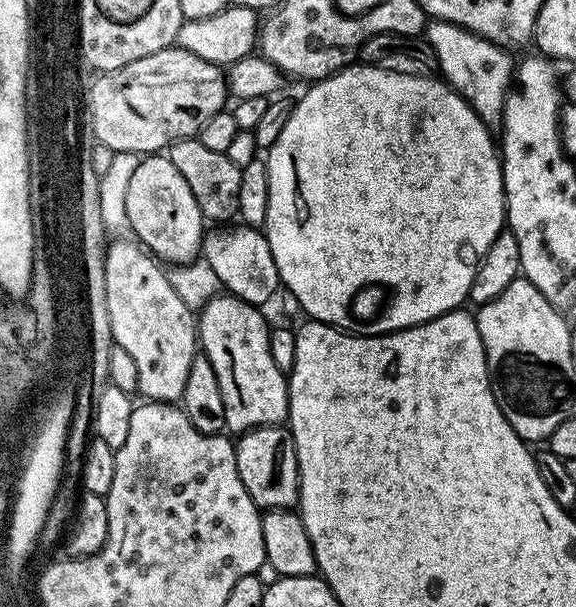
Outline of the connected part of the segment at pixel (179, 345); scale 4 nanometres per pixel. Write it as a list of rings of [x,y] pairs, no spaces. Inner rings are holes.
[[[129,240],[118,241],[115,245],[113,242],[106,251],[104,287],[114,344],[124,347],[124,351],[132,355],[138,376],[137,392],[143,393],[146,401],[178,403],[182,400],[184,385],[188,383],[188,371],[192,367],[192,359],[200,349],[196,313],[186,306],[180,295],[176,295],[176,291],[172,291],[167,270],[137,240]]]

